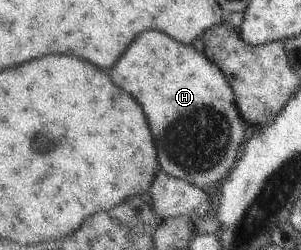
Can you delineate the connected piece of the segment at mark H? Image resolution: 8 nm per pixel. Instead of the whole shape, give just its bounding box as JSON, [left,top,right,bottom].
[113,30,247,190]

